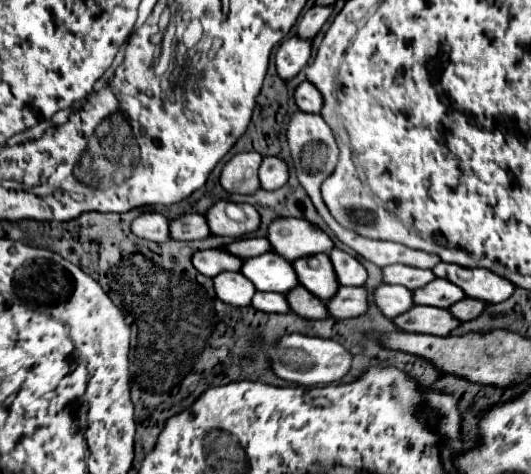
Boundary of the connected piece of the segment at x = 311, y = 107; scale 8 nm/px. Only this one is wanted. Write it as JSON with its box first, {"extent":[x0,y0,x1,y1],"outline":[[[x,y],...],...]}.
{"extent":[295,81,323,113],"outline":[[[305,81],[297,87],[295,91],[295,101],[299,105],[301,111],[307,111],[307,113],[319,113],[321,107],[323,107],[323,95],[319,89],[315,89],[313,83]]]}

